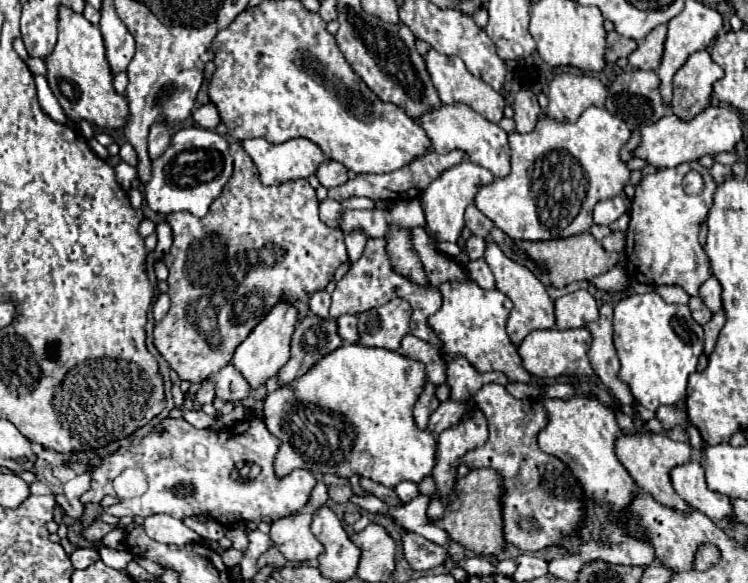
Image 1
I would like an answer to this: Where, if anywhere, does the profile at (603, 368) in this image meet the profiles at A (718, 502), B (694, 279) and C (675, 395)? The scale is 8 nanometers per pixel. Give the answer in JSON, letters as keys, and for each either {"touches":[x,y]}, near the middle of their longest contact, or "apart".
{"A":"apart","B":"apart","C":{"touches":[618,358]}}

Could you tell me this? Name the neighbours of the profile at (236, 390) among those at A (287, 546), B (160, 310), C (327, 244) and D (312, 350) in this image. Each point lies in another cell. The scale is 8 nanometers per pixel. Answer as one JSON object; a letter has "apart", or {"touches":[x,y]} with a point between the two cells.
{"A":"apart","B":"apart","C":{"touches":[220,369]},"D":"apart"}

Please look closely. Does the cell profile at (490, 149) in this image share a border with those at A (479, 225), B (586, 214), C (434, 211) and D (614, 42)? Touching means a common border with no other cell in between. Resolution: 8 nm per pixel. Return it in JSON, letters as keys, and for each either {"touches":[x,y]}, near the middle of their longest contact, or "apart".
{"A":"apart","B":{"touches":[509,158]},"C":{"touches":[482,167]},"D":"apart"}

